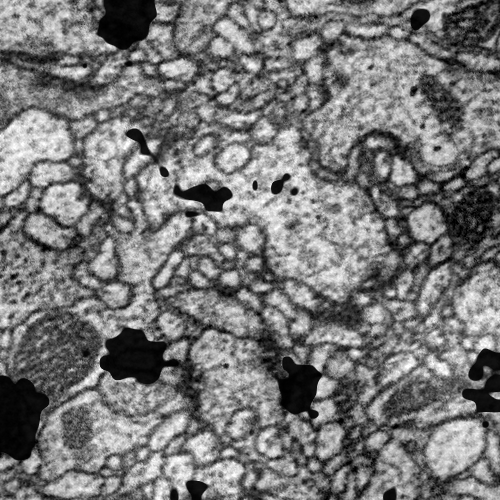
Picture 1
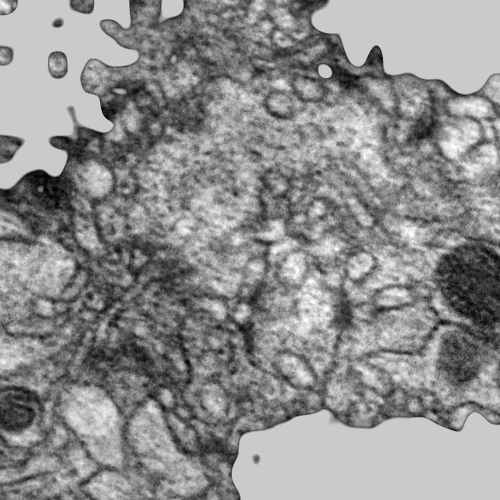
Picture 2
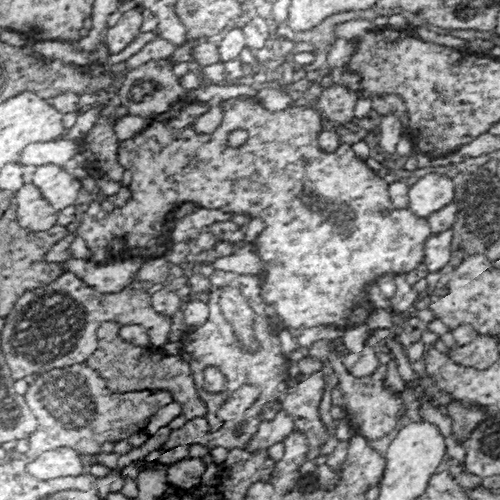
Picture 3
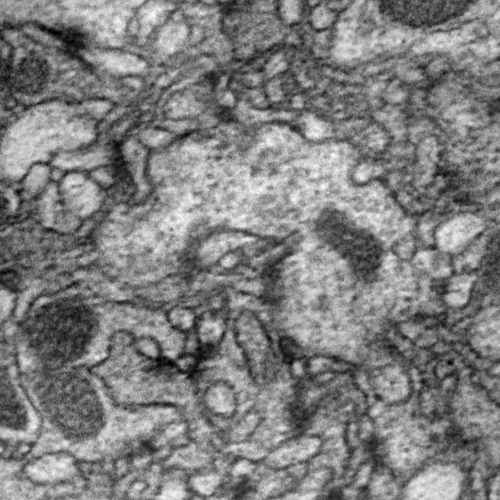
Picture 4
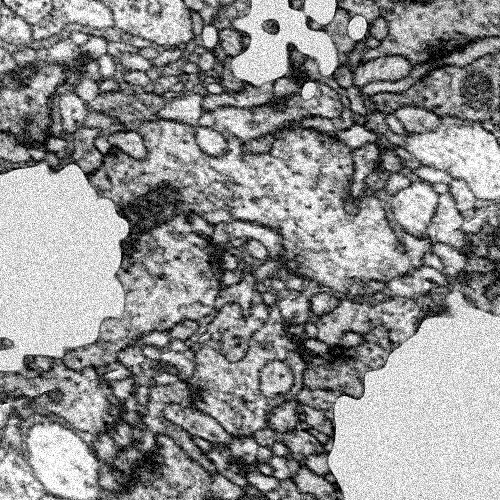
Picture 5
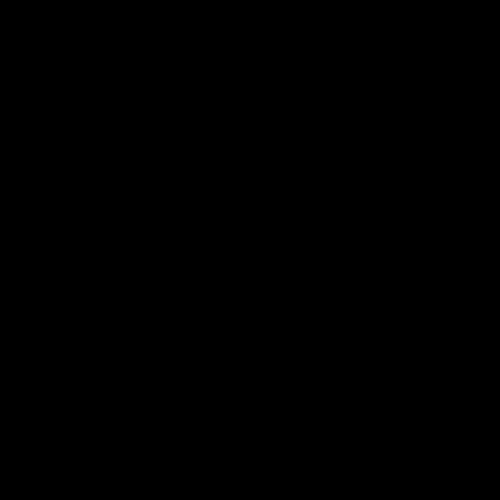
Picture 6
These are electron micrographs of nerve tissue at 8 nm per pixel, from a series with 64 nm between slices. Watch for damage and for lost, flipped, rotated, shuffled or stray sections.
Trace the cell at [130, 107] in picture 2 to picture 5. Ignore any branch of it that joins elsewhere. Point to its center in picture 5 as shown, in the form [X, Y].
[73, 112]

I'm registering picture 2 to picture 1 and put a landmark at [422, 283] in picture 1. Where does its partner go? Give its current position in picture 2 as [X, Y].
[105, 243]

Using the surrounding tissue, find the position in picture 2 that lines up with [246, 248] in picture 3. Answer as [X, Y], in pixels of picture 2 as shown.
[277, 216]

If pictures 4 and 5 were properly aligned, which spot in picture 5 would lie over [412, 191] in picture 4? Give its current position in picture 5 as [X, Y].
[86, 159]

